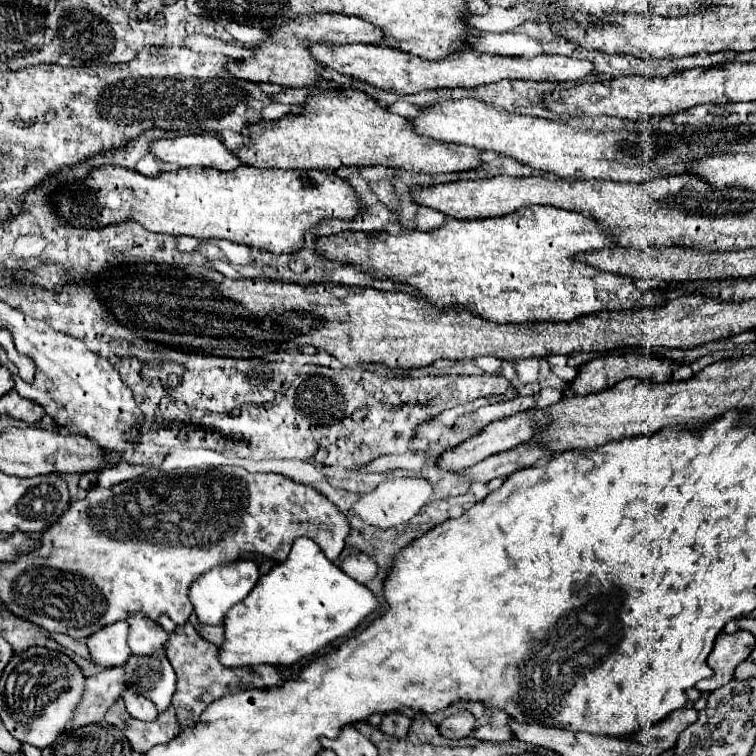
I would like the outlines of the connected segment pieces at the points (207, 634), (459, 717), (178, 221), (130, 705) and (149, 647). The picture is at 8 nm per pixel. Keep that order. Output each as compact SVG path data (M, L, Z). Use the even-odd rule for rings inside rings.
M192 613L192 623L194 623L196 631L198 631L204 639L208 639L210 643L214 643L214 645L222 645L222 643L224 643L224 629L222 629L222 627L210 627L210 625L200 627L200 623L198 623L198 619L196 619L194 613Z
M460 711L448 719L444 719L438 729L444 737L448 739L462 739L468 737L472 733L472 729L476 727L476 717L470 711Z
M100 167L94 169L86 181L76 183L58 195L58 211L70 223L78 227L102 227L134 217L140 225L154 233L190 235L198 239L228 239L258 249L268 249L276 255L296 253L304 247L304 235L318 223L328 219L354 219L364 215L366 209L358 199L354 187L340 179L334 171L318 169L258 169L240 167L234 171L218 171L206 167L190 167L174 173L162 173L160 177L144 177L124 167Z
M130 689L124 691L122 699L124 699L124 705L126 705L126 711L128 711L132 717L136 717L136 719L140 719L140 721L154 721L154 719L156 719L158 711L156 711L156 707L154 707L154 703L152 703L150 699L146 699L146 697L142 697L142 695L136 695L136 693L130 691Z
M132 615L128 623L130 623L128 645L134 655L152 655L166 647L168 633L156 621L144 619L142 615Z

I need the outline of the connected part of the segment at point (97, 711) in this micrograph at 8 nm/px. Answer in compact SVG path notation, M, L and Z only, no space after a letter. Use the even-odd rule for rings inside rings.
M122 667L104 669L102 673L90 677L86 681L86 691L80 705L74 709L72 727L84 727L90 723L100 723L104 713L116 703L126 689L126 677Z

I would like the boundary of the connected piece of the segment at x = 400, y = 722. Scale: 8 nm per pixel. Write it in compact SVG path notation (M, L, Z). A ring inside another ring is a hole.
M388 713L384 715L382 723L380 723L380 731L388 733L388 735L394 735L394 737L406 737L408 733L408 727L410 727L410 719L406 715L398 715L398 713Z

